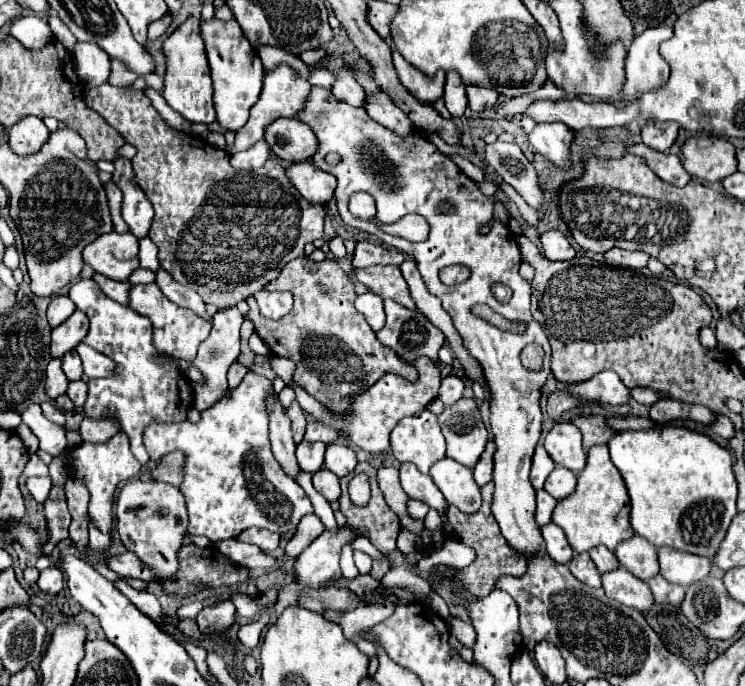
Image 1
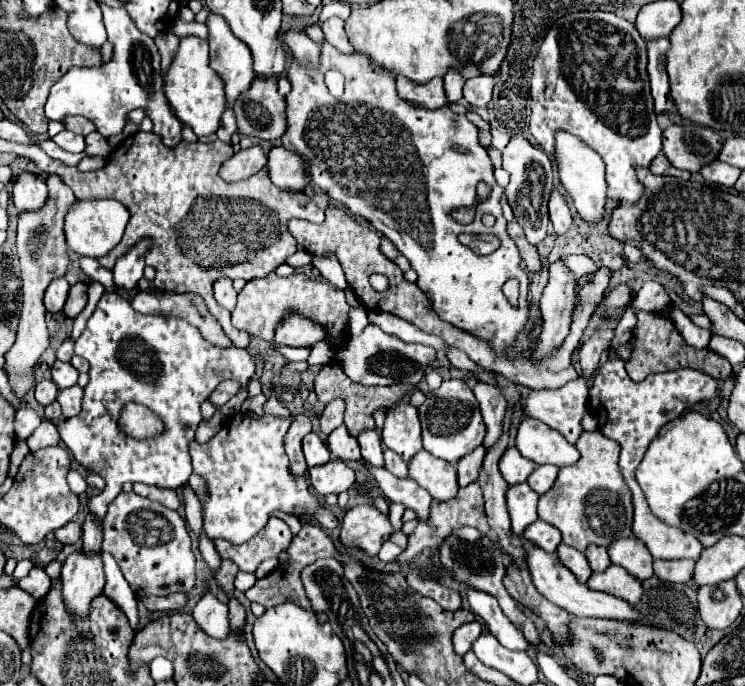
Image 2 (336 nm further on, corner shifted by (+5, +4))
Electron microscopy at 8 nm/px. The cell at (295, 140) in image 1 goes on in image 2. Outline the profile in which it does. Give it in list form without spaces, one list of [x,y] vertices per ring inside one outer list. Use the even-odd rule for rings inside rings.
[[[255,78],[251,88],[235,102],[239,132],[259,140],[279,140],[287,130],[285,98],[277,92],[275,78]]]

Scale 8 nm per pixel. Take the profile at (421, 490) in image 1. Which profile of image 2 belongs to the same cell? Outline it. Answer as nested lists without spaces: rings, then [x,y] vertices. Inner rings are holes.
[[[385,450],[383,456],[385,456],[385,468],[391,474],[395,474],[397,478],[407,478],[407,464],[399,454],[395,454],[393,450]]]

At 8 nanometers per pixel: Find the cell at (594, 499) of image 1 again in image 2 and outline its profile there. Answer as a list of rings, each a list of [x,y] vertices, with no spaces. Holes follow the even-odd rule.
[[[599,430],[583,432],[575,444],[581,460],[559,470],[555,486],[539,498],[539,518],[561,530],[567,546],[583,552],[589,544],[609,546],[619,538],[631,536],[633,496],[619,468],[619,444],[605,438]]]

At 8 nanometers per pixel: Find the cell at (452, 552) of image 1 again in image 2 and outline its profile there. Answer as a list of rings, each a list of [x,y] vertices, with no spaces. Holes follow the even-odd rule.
[[[521,482],[521,484],[515,484],[509,488],[507,508],[509,508],[509,516],[511,516],[513,534],[521,536],[525,532],[525,528],[539,518],[537,500],[539,500],[539,494],[535,490],[531,490],[531,486],[527,482]]]

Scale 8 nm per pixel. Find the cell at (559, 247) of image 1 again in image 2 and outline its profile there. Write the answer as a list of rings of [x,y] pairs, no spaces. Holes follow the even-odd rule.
[[[553,190],[551,200],[549,200],[549,216],[551,216],[553,230],[555,230],[555,234],[557,234],[557,236],[565,234],[565,232],[571,228],[571,224],[573,224],[571,210],[569,210],[569,206],[567,206],[565,198],[563,198],[557,190]]]

